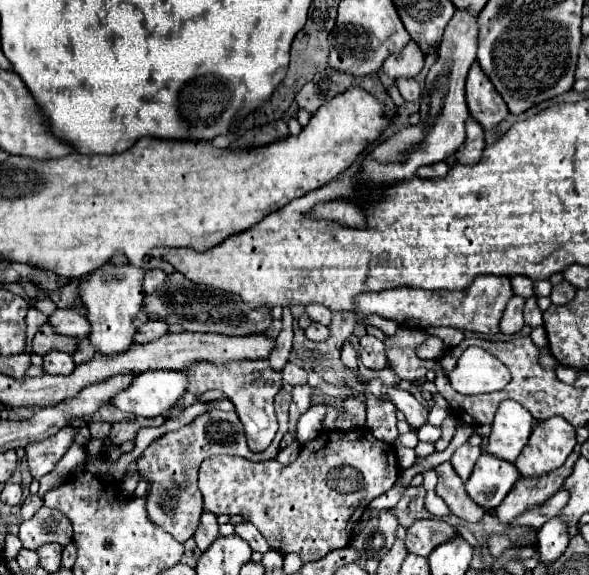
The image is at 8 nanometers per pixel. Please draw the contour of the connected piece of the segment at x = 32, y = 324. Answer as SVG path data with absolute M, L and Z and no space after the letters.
M31 303L31 307L29 307L29 313L27 313L27 317L25 317L25 323L27 323L27 345L25 345L25 353L31 353L31 341L33 341L33 335L39 331L39 327L41 327L41 323L45 323L47 321L47 317L41 313L41 311L37 311L35 309L35 305Z

